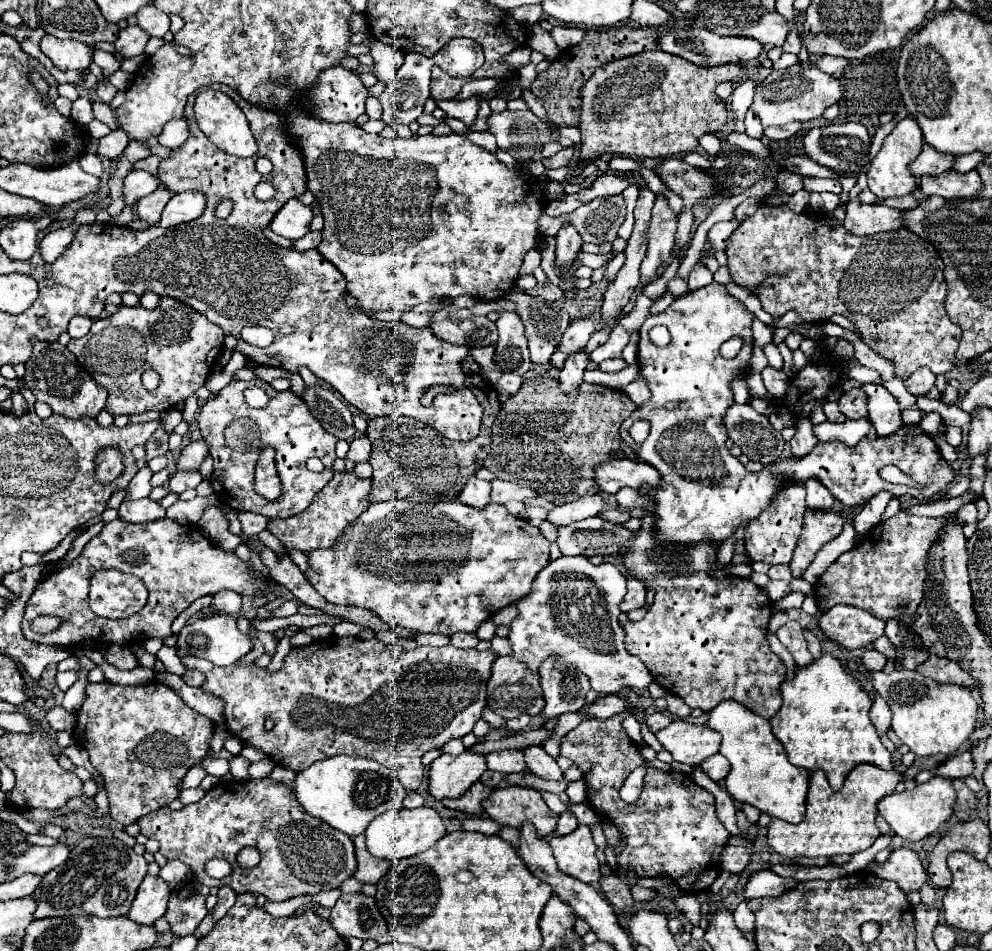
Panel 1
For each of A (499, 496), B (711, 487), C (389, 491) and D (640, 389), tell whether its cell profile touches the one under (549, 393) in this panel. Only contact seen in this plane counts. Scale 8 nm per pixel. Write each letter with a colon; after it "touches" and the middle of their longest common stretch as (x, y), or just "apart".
A: touches (518, 483)
B: touches (622, 424)
C: touches (490, 434)
D: touches (630, 398)

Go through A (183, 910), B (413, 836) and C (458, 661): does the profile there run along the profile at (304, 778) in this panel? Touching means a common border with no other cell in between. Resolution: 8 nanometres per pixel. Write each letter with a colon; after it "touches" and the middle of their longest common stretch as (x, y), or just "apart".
A: apart
B: touches (379, 815)
C: touches (360, 757)

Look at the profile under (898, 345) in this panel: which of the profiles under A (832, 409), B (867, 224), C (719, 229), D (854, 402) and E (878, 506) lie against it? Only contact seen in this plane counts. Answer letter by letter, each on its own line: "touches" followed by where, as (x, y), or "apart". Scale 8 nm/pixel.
A: apart
B: touches (869, 234)
C: touches (728, 237)
D: apart
E: apart

